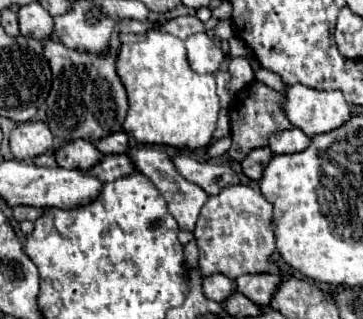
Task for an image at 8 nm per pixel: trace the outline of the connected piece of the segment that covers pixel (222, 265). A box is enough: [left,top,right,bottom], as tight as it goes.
[193,185,279,279]

